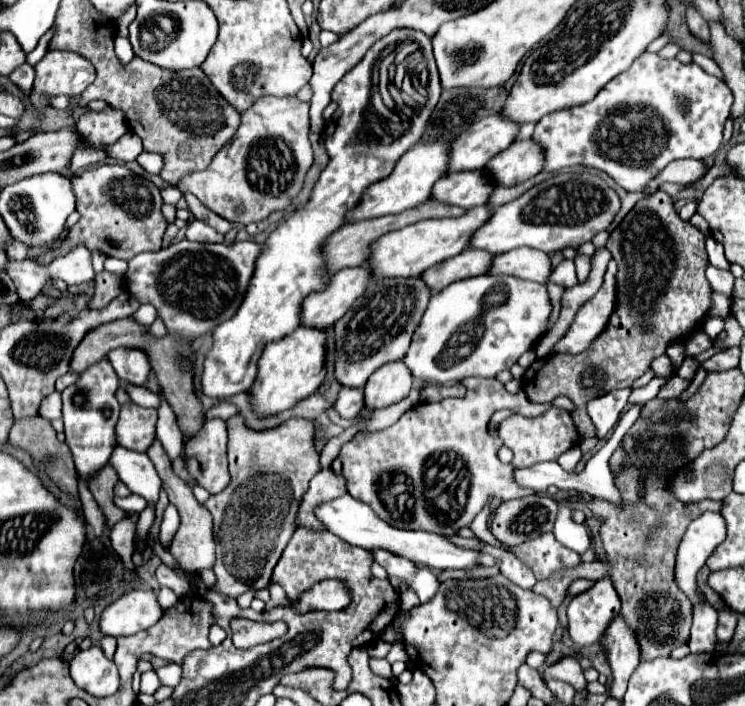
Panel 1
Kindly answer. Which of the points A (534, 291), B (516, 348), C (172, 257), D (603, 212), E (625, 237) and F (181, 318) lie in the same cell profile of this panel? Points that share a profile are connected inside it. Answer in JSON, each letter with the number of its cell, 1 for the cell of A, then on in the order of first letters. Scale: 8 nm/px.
{"A":1,"B":1,"C":2,"D":3,"E":4,"F":2}

